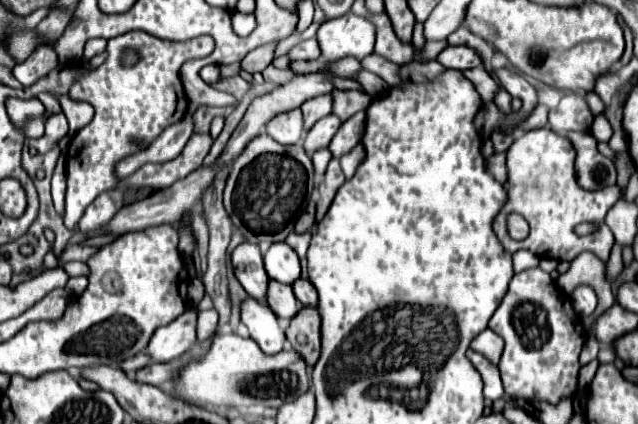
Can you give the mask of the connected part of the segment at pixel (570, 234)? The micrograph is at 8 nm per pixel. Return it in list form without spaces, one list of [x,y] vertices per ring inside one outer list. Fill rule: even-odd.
[[[549,128],[527,130],[521,138],[515,138],[511,148],[507,150],[507,172],[507,202],[501,206],[499,214],[493,220],[493,232],[509,254],[515,254],[523,248],[539,258],[571,262],[577,254],[589,250],[603,262],[609,260],[609,250],[615,238],[605,226],[605,214],[620,199],[620,190],[617,186],[596,191],[581,190],[575,180],[575,148],[565,136],[557,136]],[[511,212],[521,214],[531,226],[531,232],[523,242],[515,242],[507,234],[505,220]],[[579,222],[593,222],[599,230],[591,232],[589,236],[577,236],[573,228]]]

